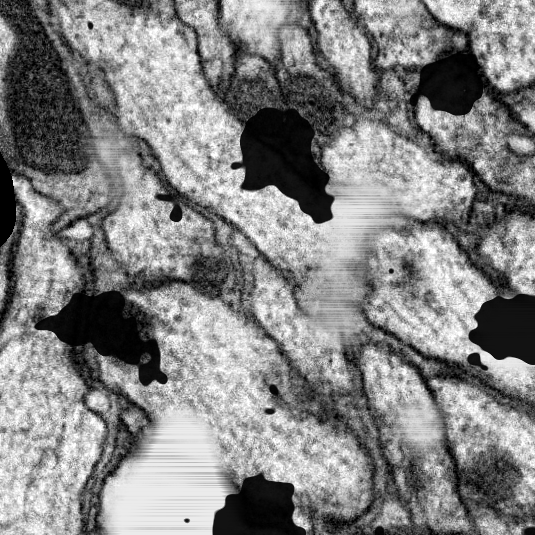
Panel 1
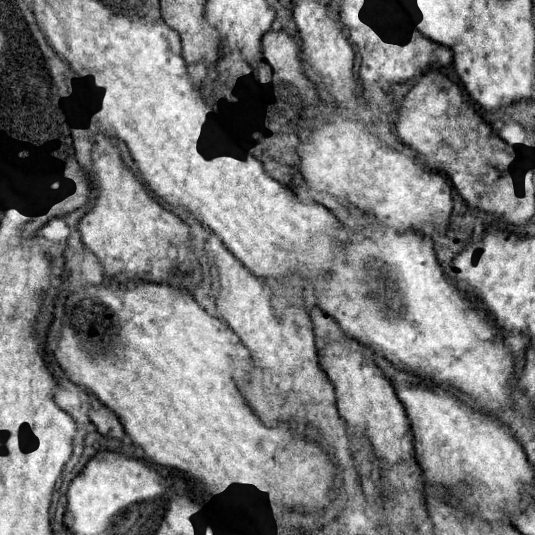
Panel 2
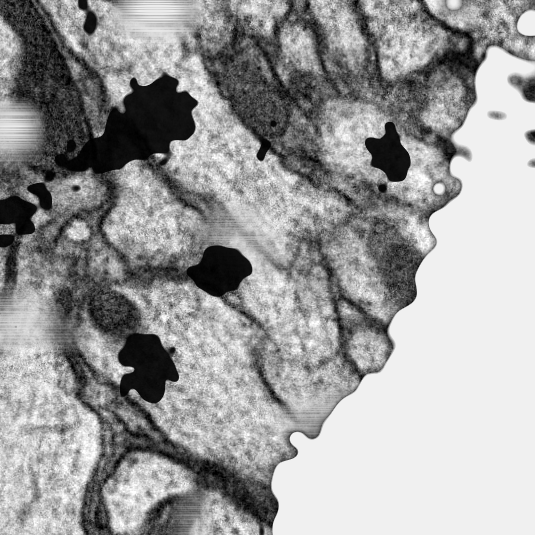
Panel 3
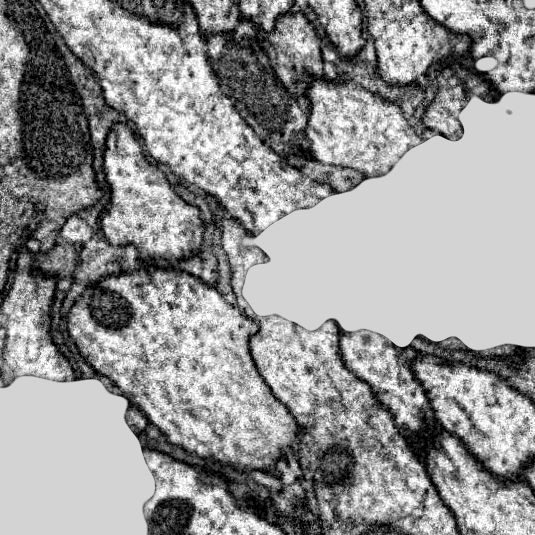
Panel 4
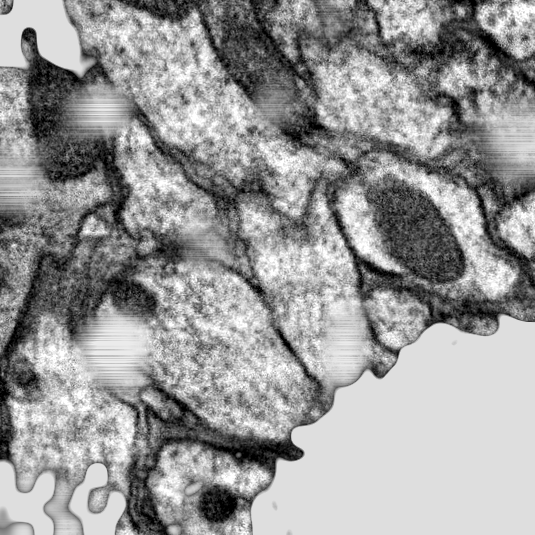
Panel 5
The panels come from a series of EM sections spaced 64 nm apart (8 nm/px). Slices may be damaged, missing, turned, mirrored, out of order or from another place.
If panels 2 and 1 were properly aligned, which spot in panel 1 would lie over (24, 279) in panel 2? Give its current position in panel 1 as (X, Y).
(49, 280)

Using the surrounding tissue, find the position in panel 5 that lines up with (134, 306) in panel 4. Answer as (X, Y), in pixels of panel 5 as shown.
(161, 298)

